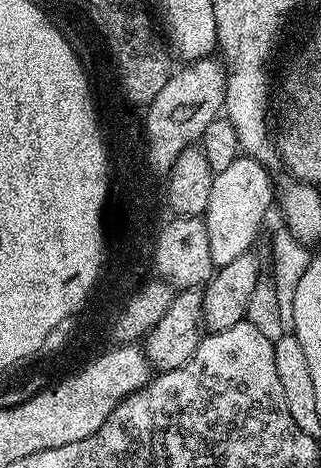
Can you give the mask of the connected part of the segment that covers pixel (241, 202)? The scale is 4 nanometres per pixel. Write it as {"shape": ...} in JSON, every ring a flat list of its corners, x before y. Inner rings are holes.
{"shape":[[241,156,234,160,234,164,213,173,210,200,202,215,206,224,206,237,210,239,213,267,230,264,230,260,238,260,238,256,253,249,252,245,264,226,264,217,268,209,274,206,272,178,268,170,269,167,258,159]]}

